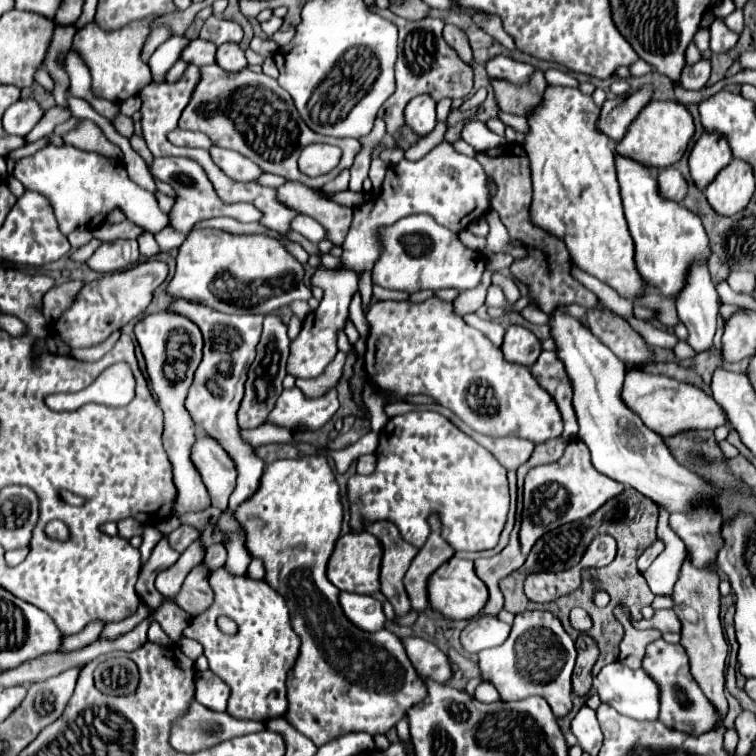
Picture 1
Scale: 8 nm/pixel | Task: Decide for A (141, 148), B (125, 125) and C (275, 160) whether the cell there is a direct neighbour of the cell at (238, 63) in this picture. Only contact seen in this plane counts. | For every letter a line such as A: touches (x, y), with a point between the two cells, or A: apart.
A: apart
B: apart
C: touches (230, 71)

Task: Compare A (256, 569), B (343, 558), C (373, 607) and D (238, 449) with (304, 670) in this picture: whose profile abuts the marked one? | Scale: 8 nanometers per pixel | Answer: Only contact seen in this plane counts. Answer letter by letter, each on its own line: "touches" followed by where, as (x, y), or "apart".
A: touches (262, 563)
B: touches (327, 567)
C: touches (350, 621)
D: touches (254, 490)

